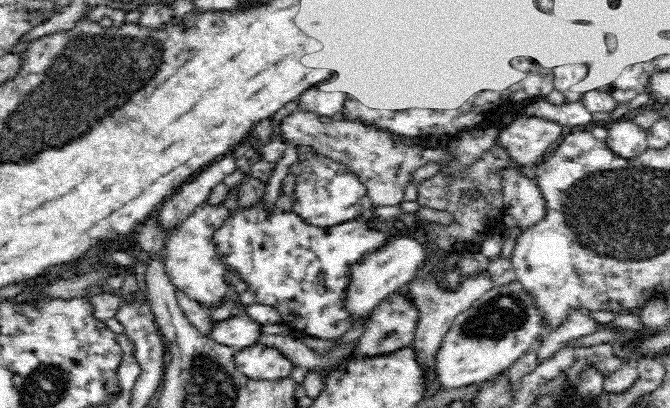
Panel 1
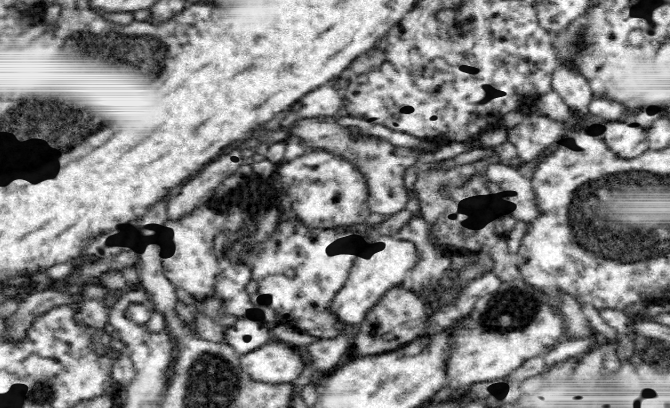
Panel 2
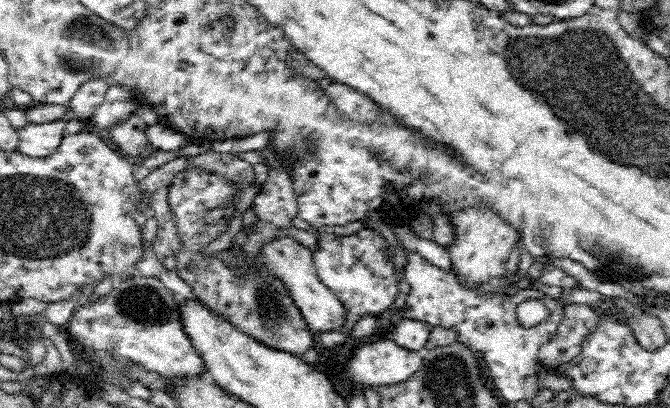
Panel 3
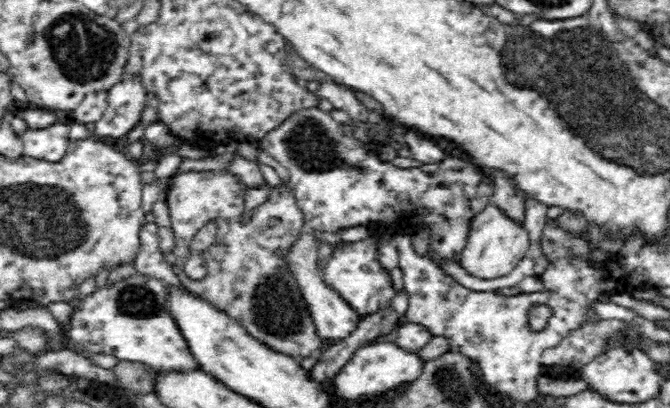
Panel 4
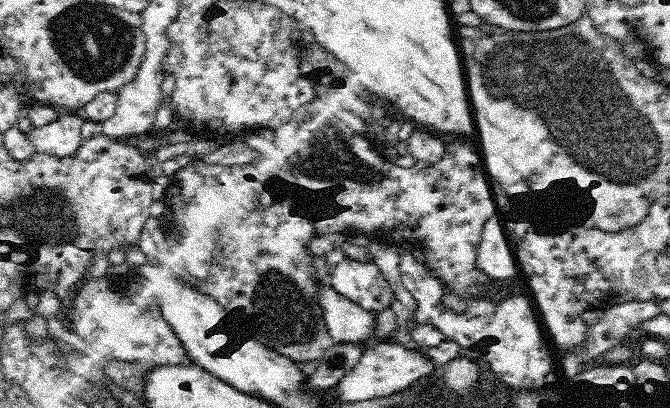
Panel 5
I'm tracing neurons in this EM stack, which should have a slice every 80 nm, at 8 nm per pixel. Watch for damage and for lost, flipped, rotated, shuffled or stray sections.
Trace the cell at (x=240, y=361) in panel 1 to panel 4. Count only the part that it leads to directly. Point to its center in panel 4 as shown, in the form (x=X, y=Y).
(x=377, y=368)

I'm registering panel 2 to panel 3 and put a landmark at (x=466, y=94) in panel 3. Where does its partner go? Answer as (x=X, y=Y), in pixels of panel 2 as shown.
(x=208, y=92)

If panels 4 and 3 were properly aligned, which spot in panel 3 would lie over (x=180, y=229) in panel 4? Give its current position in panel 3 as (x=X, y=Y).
(x=175, y=227)

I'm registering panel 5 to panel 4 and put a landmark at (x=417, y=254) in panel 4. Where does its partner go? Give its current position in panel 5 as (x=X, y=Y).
(x=421, y=256)

